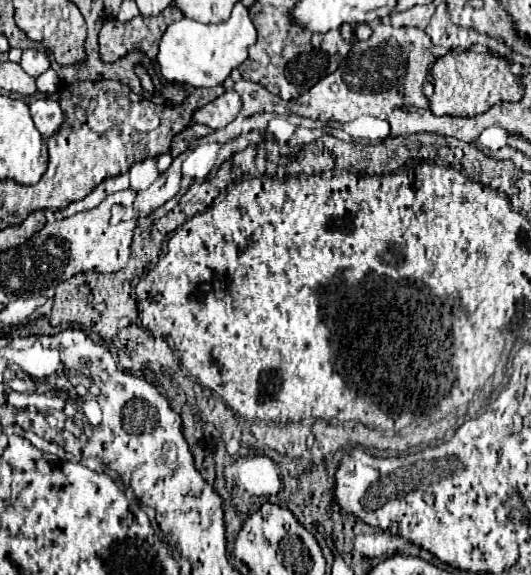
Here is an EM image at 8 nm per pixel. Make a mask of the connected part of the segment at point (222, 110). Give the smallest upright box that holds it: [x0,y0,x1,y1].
[192,90,242,130]

